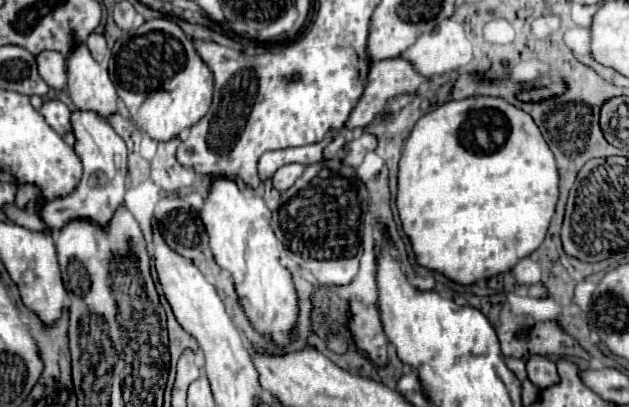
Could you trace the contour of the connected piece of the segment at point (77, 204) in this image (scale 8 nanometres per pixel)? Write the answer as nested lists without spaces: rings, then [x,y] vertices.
[[[77,110],[71,114],[71,122],[73,122],[73,134],[77,138],[75,152],[83,162],[83,178],[73,194],[43,202],[39,216],[51,230],[59,230],[59,226],[63,226],[63,222],[69,222],[71,218],[91,218],[93,222],[99,222],[103,226],[111,220],[115,206],[123,204],[125,196],[125,178],[127,178],[125,142],[115,134],[115,130],[111,130],[109,122],[99,118],[95,112]]]

